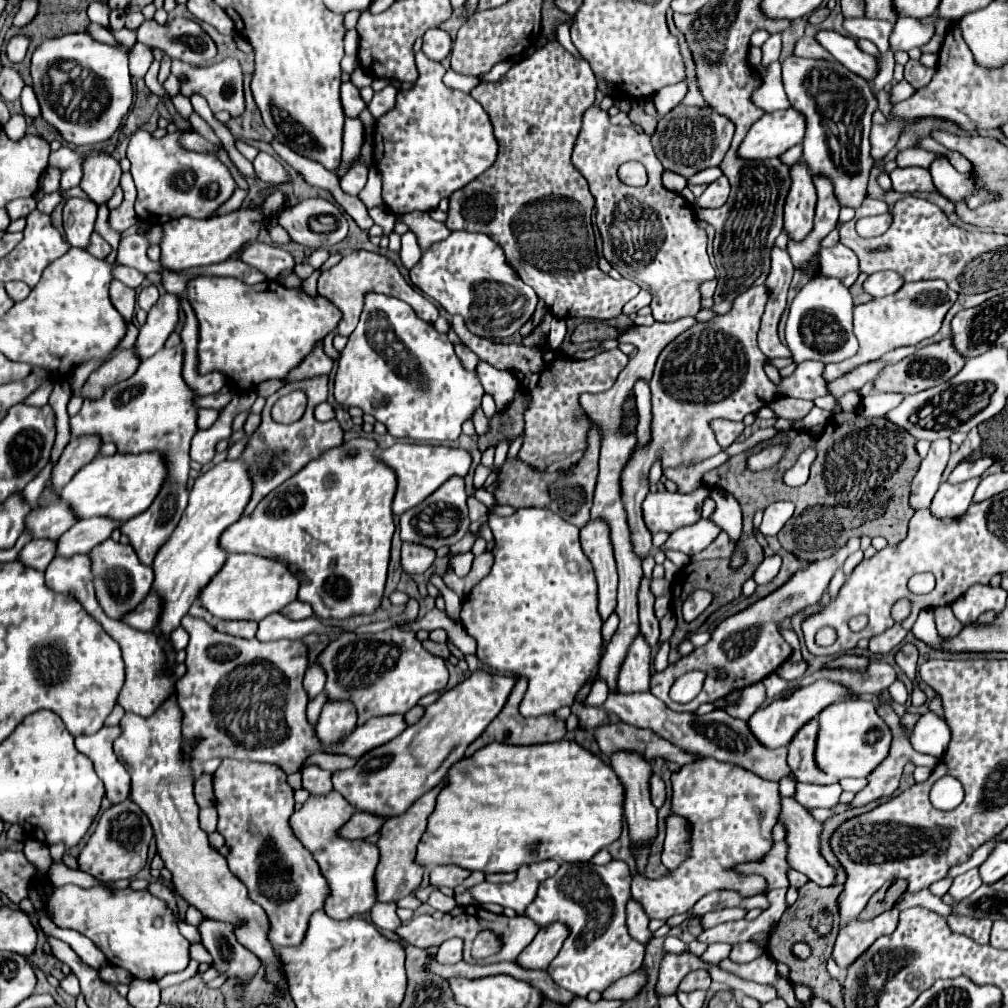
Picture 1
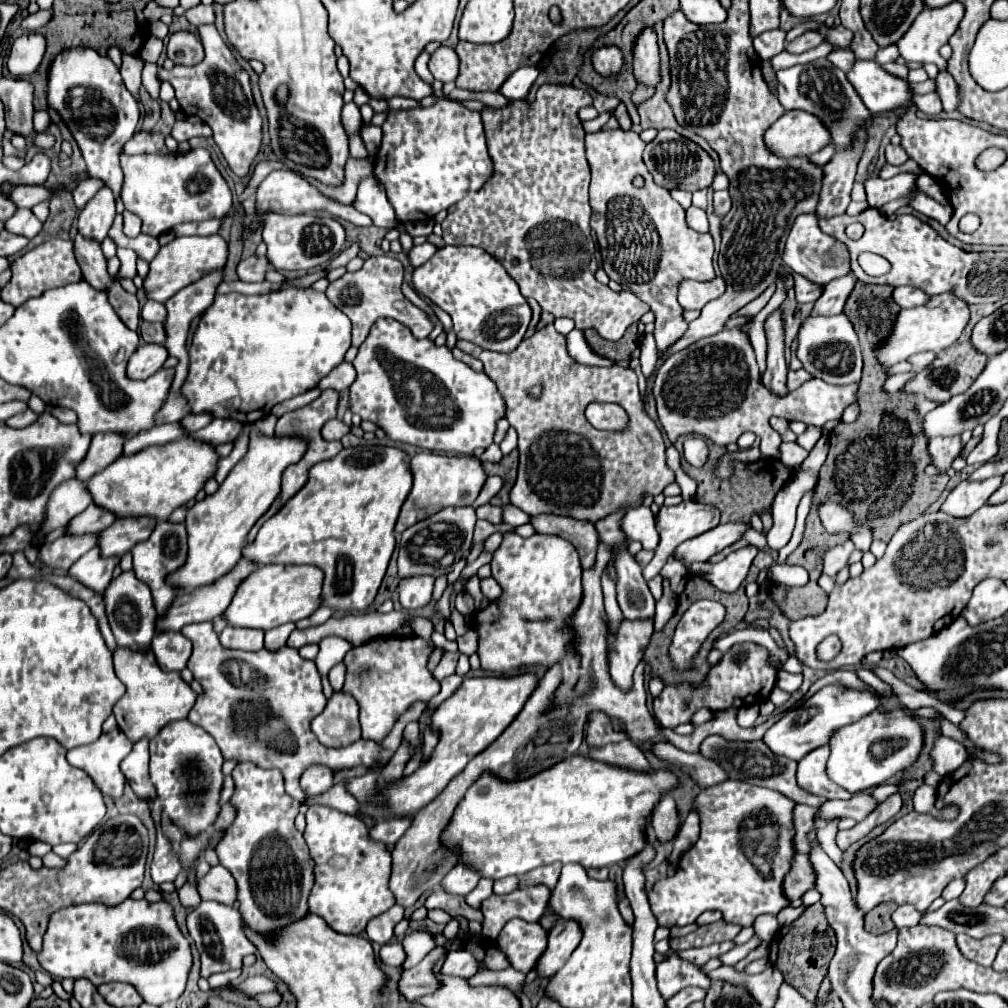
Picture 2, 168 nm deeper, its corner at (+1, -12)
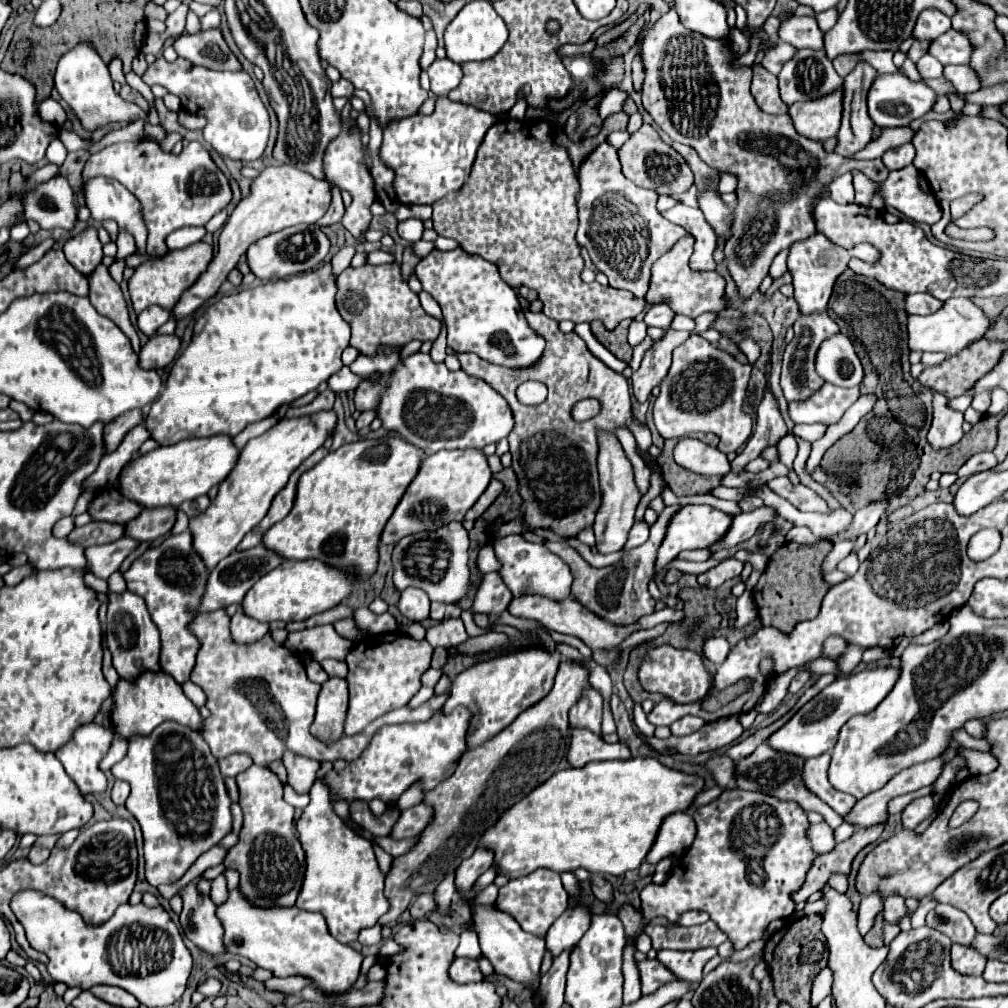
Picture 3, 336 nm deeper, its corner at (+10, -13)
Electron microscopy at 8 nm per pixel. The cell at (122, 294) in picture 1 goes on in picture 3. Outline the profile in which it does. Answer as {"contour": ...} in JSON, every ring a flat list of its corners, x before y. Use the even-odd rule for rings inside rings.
{"contour":[[100,264,100,268,96,268,96,272,90,276,90,302,96,306,96,310,102,316,110,318,112,322,116,322,120,326,120,330,130,338,134,352,138,354,140,338,128,318,126,300,122,296,120,286,112,280,112,276,104,264]]}

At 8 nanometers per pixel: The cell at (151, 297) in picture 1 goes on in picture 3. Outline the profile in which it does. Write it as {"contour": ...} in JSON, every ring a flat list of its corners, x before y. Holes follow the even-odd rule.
{"contour":[[152,306,152,308,146,308,144,312,138,314,138,328,142,330,142,334,146,334,148,338,156,334,156,330,166,324,170,318,170,310,166,308,160,308,160,306]]}

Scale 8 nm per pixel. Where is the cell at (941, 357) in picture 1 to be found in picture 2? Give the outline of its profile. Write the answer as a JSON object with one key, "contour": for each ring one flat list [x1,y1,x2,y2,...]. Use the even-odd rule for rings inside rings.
{"contour":[[961,341,961,343,955,343,949,349,941,351,935,357,935,361,929,367,925,367,923,371,919,371,909,383,905,383,905,387,901,391,903,393,915,393,915,395,921,395,929,401,943,403,947,399,951,399,953,395,963,393,973,383,973,379,977,379,981,367,985,367,985,363,987,363,985,355,973,351,973,347,969,347,969,341]]}

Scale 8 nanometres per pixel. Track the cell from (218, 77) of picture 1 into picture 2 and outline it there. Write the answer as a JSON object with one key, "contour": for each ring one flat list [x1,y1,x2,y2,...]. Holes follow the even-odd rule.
{"contour":[[213,23,197,27,201,41,205,41,205,59,197,67,175,65,171,71,159,67,159,79,169,81,175,87,177,101,185,115,199,115,203,123,213,129,213,141,219,145,223,157,237,177,247,177,251,163,261,149,261,125,263,119,253,103,247,71,235,61,231,47,219,37]]}

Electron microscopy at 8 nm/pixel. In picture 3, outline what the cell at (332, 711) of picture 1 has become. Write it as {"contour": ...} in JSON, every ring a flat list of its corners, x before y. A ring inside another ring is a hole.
{"contour":[[328,678,318,694,318,710,312,724,312,734,324,742,338,740,344,730,344,714,348,710,346,678]]}

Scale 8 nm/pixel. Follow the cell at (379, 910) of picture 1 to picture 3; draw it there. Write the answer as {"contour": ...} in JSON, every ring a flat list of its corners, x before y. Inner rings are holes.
{"contour":[[376,924,376,926,372,926,372,928,364,928,364,930,360,930,358,942,360,942,360,944,380,944,380,940,382,940,380,930,382,930,380,924]]}

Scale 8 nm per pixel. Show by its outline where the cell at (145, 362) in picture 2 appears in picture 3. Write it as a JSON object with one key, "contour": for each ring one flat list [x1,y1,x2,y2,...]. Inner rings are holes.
{"contour":[[176,334,152,336,140,352,140,366,152,368,152,370,166,368,176,358,180,346,182,346,182,342]]}

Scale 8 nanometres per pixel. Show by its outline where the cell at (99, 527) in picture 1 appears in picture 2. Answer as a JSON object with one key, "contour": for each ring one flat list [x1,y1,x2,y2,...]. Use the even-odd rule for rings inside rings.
{"contour":[[117,519,97,533,97,549,101,551,101,557,121,557,135,543,149,539,153,527,155,519]]}

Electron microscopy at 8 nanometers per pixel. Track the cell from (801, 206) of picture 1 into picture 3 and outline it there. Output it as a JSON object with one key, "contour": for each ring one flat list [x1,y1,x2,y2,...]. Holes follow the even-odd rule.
{"contour":[[814,234,808,240,796,242,790,248,790,256,788,256,788,270,792,272,794,278,794,298,800,306,800,314,820,314,826,312,832,288,836,278,848,268,848,258,858,257,869,263,876,262,879,257,879,251,869,243,857,244,853,249,846,250,836,244,832,244,824,234]]}

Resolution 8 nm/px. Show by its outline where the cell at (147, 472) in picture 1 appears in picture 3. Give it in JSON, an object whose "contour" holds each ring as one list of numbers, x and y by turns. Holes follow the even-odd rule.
{"contour":[[210,436,210,438,192,438,182,440,174,446,160,446,144,456,132,458,124,470,122,470,122,494,130,500,136,500,144,508,156,508,156,506,180,506,184,500,194,500,202,494,206,494,212,486,218,486,236,466,240,456,240,448,234,446,230,436]]}

